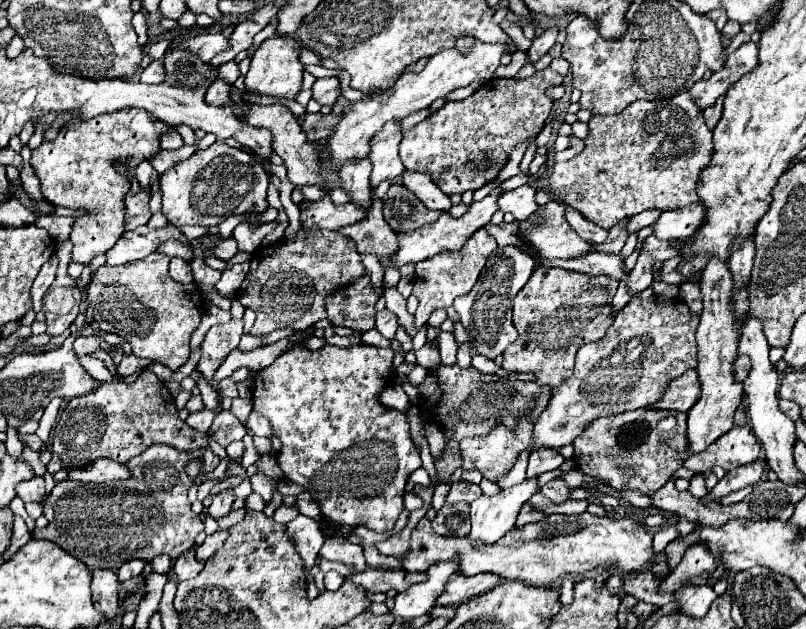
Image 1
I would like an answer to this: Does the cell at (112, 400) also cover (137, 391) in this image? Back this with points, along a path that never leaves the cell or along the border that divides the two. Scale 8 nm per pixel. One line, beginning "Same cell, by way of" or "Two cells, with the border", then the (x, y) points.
Same cell, by way of (124, 405)

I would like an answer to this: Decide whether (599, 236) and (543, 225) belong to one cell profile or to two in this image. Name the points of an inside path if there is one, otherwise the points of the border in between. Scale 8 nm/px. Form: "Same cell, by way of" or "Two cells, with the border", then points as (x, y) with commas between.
Two cells, with the border (566, 204), (565, 217), (568, 224), (583, 239), (593, 243)

